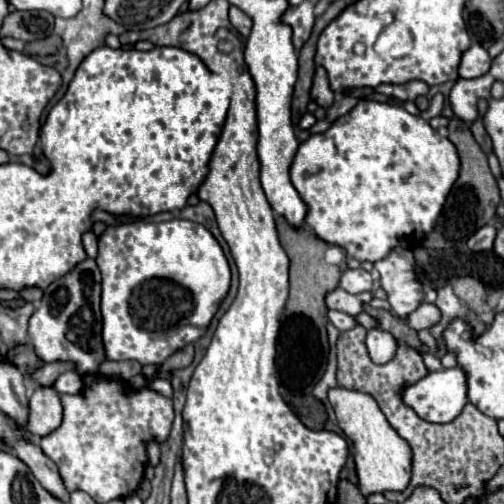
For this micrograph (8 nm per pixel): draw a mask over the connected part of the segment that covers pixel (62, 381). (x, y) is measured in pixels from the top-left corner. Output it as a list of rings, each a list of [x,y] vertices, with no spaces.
[[[69,371],[69,373],[63,373],[57,379],[55,389],[59,393],[81,393],[83,391],[83,381],[81,381],[81,377],[75,371]]]

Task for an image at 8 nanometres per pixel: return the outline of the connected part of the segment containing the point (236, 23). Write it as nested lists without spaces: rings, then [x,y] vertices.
[[[235,5],[229,9],[229,21],[233,23],[233,27],[235,27],[243,37],[247,37],[247,35],[251,33],[251,27],[253,27],[251,17],[249,17],[247,13],[243,13],[241,9],[237,9]]]

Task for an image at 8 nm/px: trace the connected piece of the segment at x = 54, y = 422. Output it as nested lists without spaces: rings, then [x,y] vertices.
[[[49,387],[35,389],[29,401],[29,421],[27,431],[35,437],[45,437],[53,433],[63,419],[61,401],[57,399],[57,391]]]

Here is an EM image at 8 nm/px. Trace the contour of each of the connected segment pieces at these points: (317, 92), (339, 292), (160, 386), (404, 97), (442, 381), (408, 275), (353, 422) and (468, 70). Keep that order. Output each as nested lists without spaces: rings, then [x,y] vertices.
[[[317,67],[317,73],[315,73],[315,79],[313,79],[313,87],[311,87],[311,97],[313,101],[327,109],[331,103],[333,103],[333,91],[329,87],[329,79],[327,79],[327,73],[323,67]]]
[[[337,287],[335,291],[327,293],[325,303],[327,303],[327,309],[337,309],[347,315],[357,315],[357,313],[361,313],[361,303],[367,303],[369,299],[371,299],[371,293],[351,295],[351,293]]]
[[[157,377],[157,379],[149,385],[149,389],[161,393],[163,397],[171,397],[171,395],[173,395],[173,391],[171,391],[171,383],[169,383],[167,379],[161,379],[161,377]]]
[[[409,81],[405,85],[379,85],[375,91],[395,97],[399,101],[415,101],[419,95],[429,93],[429,85],[425,85],[423,81]]]
[[[459,367],[443,369],[429,373],[427,377],[419,379],[417,383],[411,383],[409,387],[401,387],[401,401],[409,405],[421,419],[431,423],[449,423],[453,421],[461,409],[467,403],[467,385],[465,385],[465,373]]]
[[[393,249],[387,257],[375,263],[375,269],[381,275],[381,287],[389,295],[391,311],[397,317],[403,319],[421,305],[421,283],[415,277],[415,259],[409,249]]]
[[[333,387],[329,389],[329,401],[335,409],[339,427],[353,441],[355,469],[359,477],[359,491],[367,497],[371,493],[403,491],[411,479],[411,449],[405,439],[401,439],[393,427],[387,423],[377,401],[361,391]]]
[[[471,45],[471,47],[463,53],[463,57],[461,57],[459,77],[463,77],[463,79],[481,77],[483,73],[489,71],[489,65],[491,65],[489,53],[487,53],[481,45]]]

